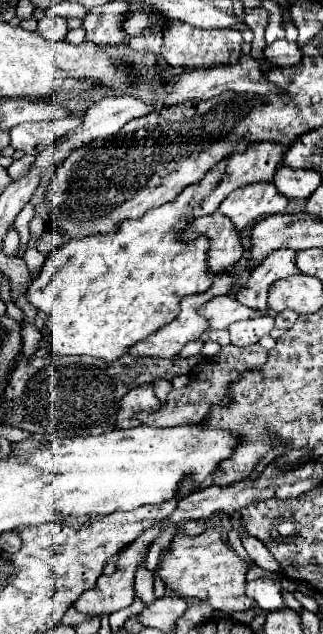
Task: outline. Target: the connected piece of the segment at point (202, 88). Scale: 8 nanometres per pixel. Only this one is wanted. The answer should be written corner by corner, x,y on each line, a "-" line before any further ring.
244,54
236,64
228,64
228,66
212,66
212,68
196,68
192,72
180,74
172,78
174,86
170,88
170,94
166,98
166,106
170,104
180,104
184,100
208,100
214,98
226,90
232,92
252,92
252,94
268,94
268,92
282,92
280,88
276,88
274,84
266,82
266,78
260,72
260,64
252,54

